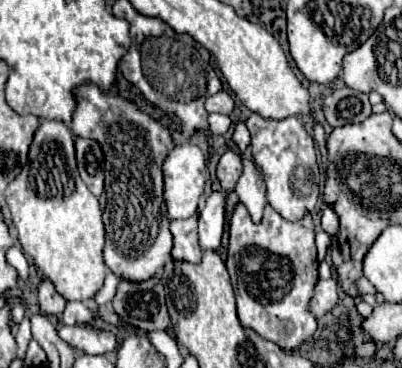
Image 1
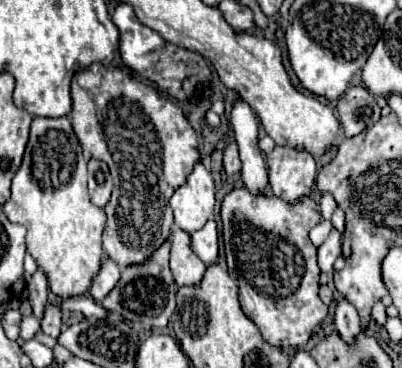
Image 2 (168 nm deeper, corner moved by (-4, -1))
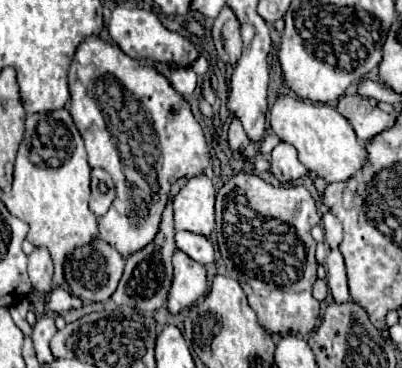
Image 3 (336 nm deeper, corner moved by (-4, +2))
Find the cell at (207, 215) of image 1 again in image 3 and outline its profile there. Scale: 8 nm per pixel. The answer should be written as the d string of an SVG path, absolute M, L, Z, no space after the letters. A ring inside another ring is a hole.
M177 232L175 244L181 252L185 252L189 258L193 258L203 266L213 262L213 246L211 246L211 240L205 236L199 236L193 232Z

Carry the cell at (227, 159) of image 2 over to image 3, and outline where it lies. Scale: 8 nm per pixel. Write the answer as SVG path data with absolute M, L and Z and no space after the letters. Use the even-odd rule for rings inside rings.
M233 118L231 126L229 126L229 146L231 146L231 150L233 152L243 152L245 146L249 146L249 144L251 144L251 140L249 140L249 136L243 130L241 120Z

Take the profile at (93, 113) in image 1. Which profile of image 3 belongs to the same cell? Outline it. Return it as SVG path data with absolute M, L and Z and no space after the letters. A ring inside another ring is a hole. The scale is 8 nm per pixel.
M87 36L71 62L69 70L69 112L75 126L85 138L91 168L103 168L111 174L117 198L109 212L99 220L99 236L121 252L123 258L145 248L159 232L161 212L167 204L167 194L177 178L191 178L203 174L209 166L211 154L203 128L195 120L189 102L159 74L153 66L143 66L139 60L123 54L115 44L105 42L101 36Z

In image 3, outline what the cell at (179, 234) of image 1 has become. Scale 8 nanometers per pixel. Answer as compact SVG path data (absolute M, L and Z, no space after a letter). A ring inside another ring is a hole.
M177 250L173 256L173 268L175 268L175 274L167 296L167 310L169 314L175 316L181 310L197 304L207 294L209 284L207 284L205 266L197 264L181 250Z

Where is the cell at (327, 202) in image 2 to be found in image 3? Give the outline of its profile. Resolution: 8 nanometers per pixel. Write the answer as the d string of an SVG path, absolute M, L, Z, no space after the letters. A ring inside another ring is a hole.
M331 212L323 216L323 228L325 228L325 244L329 248L337 248L343 239L343 228L341 224L337 224L337 218Z

